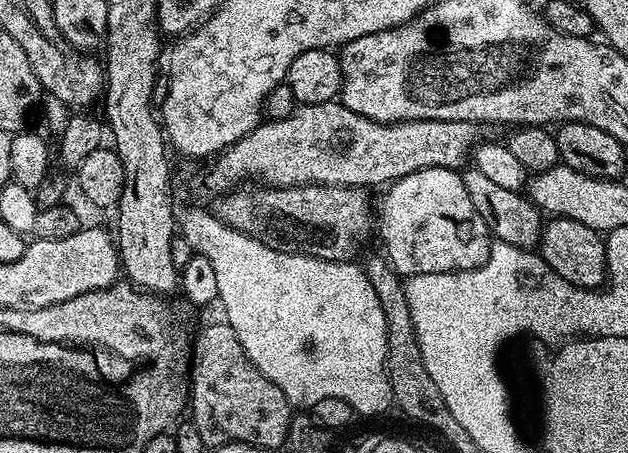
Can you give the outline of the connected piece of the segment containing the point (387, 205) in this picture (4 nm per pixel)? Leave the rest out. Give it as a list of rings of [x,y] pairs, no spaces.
[[[430,167],[409,173],[395,180],[386,188],[383,200],[377,203],[377,235],[383,238],[385,258],[402,277],[425,273],[449,273],[450,271],[472,271],[480,267],[489,257],[493,242],[481,214],[474,209],[469,193],[462,183],[458,170],[449,167]]]

